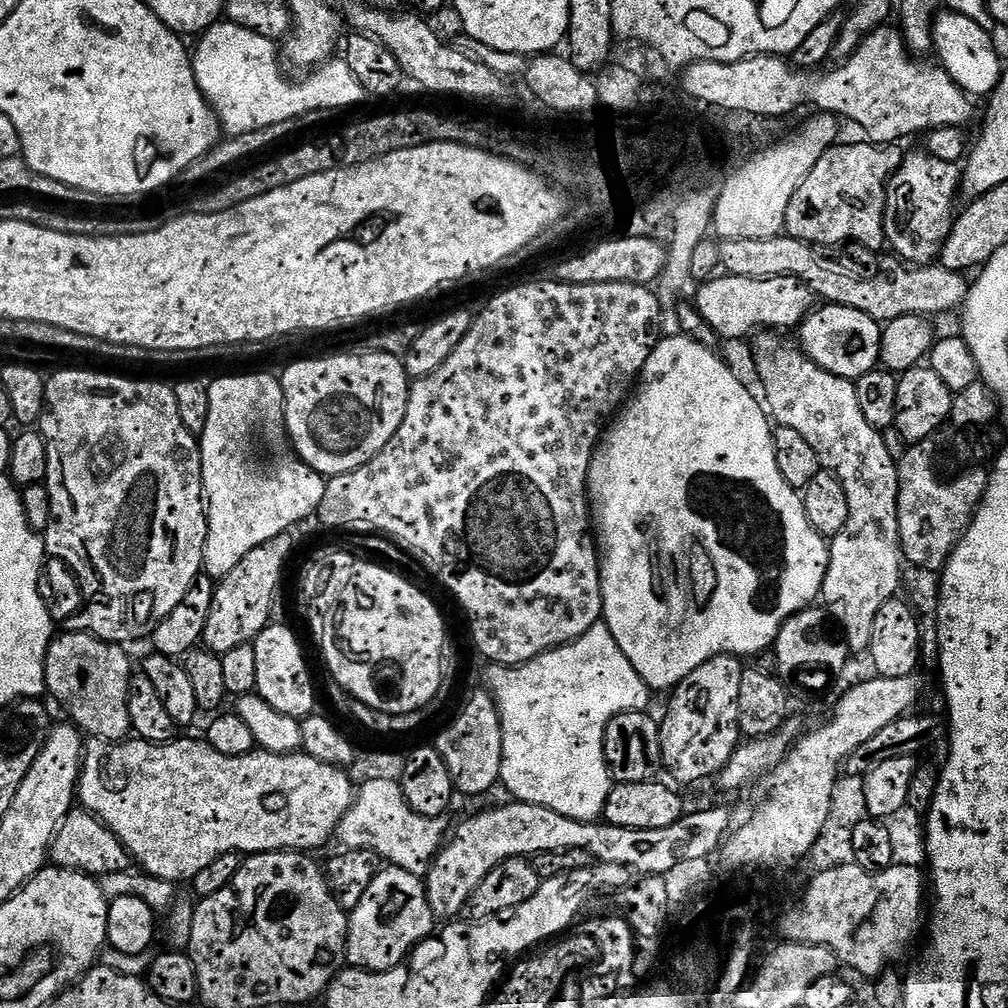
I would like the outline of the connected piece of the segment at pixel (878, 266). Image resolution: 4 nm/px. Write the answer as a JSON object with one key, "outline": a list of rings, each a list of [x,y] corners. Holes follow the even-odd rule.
{"outline":[[[789,236],[770,240],[725,239],[719,244],[721,246],[717,247],[716,254],[721,267],[729,275],[765,279],[792,273],[806,281],[819,299],[860,309],[881,324],[906,315],[935,316],[938,312],[959,309],[968,296],[970,287],[970,282],[967,282],[967,277],[961,272],[949,271],[941,266],[914,266],[910,268],[912,270],[904,270],[898,266],[899,259],[892,254],[888,258],[888,255],[882,254],[872,263],[872,269],[865,276],[850,273],[856,275],[852,276],[824,266],[813,245]],[[726,256],[732,256],[732,260],[728,260]],[[888,270],[892,270],[892,275],[887,278]]]}

